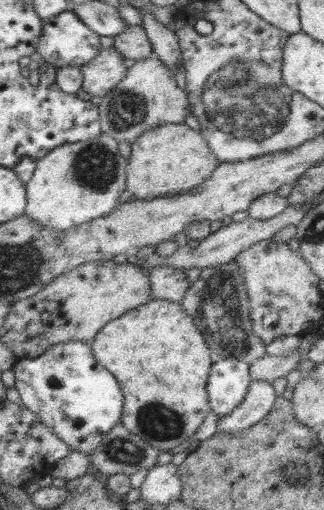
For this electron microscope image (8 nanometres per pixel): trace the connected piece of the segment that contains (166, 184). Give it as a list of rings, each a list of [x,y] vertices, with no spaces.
[[[185,122],[167,124],[145,133],[145,137],[133,145],[132,151],[128,191],[138,200],[155,200],[191,192],[211,179],[221,166],[221,159],[206,136]]]

